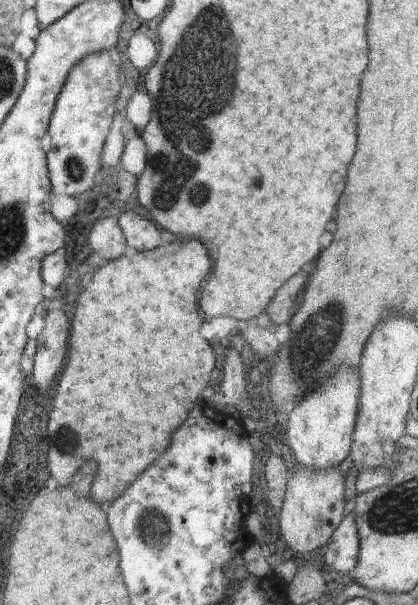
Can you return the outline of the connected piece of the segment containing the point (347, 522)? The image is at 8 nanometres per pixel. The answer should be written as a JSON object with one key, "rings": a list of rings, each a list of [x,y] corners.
{"rings":[[[352,512],[343,517],[340,524],[336,527],[334,534],[332,534],[330,540],[327,542],[327,550],[322,560],[329,574],[334,570],[340,572],[342,582],[344,583],[349,580],[348,572],[356,566],[357,558],[359,557],[359,534],[357,530],[358,527],[356,526]]]}

